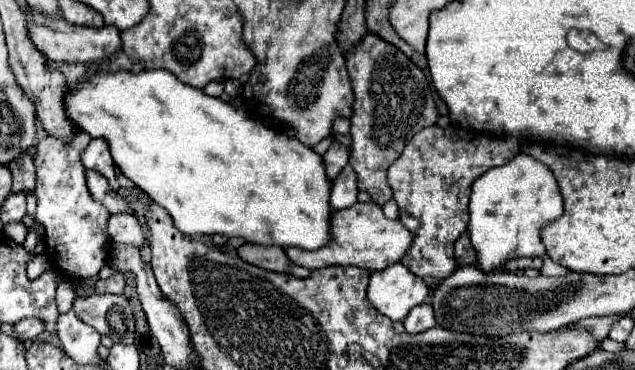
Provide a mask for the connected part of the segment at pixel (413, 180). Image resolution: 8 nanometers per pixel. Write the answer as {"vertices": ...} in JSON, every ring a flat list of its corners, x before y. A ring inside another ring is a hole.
{"vertices":[[431,126,415,134,403,154,389,166,389,186,399,206,399,220,413,232,415,242,403,264,419,278,447,278,455,272,453,244,469,224,469,194,475,178,489,168,509,162,519,152,515,138,485,136,467,128]]}

